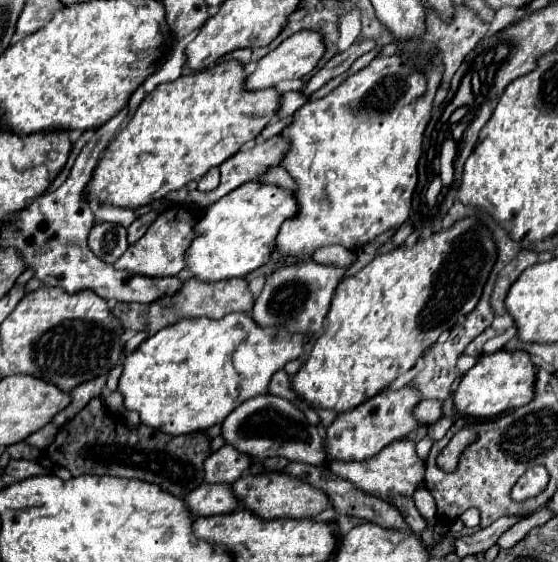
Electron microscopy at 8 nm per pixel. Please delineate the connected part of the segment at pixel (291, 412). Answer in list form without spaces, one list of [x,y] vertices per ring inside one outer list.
[[[267,393],[245,401],[221,423],[221,437],[227,445],[235,445],[239,453],[245,453],[257,461],[269,457],[285,457],[289,461],[325,465],[325,453],[321,449],[323,437],[319,429],[307,421],[305,413],[293,401],[277,395]]]

